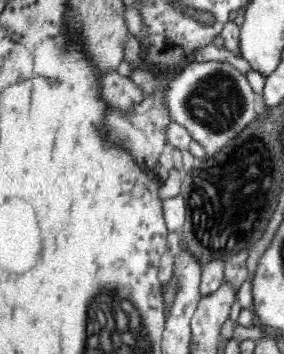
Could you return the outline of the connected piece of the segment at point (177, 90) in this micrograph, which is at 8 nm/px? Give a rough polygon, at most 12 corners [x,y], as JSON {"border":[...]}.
{"border":[[192,61],[165,91],[172,121],[206,156],[257,116],[227,61]]}

